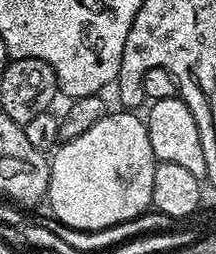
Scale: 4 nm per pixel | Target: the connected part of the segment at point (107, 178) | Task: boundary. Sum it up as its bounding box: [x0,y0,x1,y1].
[48,109,156,231]

